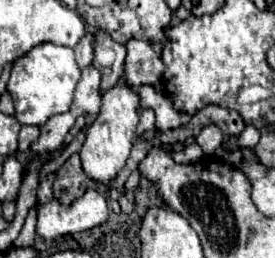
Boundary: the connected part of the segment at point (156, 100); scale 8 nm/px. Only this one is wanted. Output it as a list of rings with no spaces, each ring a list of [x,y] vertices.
[[[144,85],[138,89],[140,93],[140,107],[146,109],[154,109],[156,113],[156,127],[160,131],[166,131],[166,129],[178,129],[180,125],[188,123],[190,121],[190,115],[188,113],[178,113],[174,111],[172,103],[168,101],[168,97],[164,93],[158,93],[152,89],[152,85]]]

